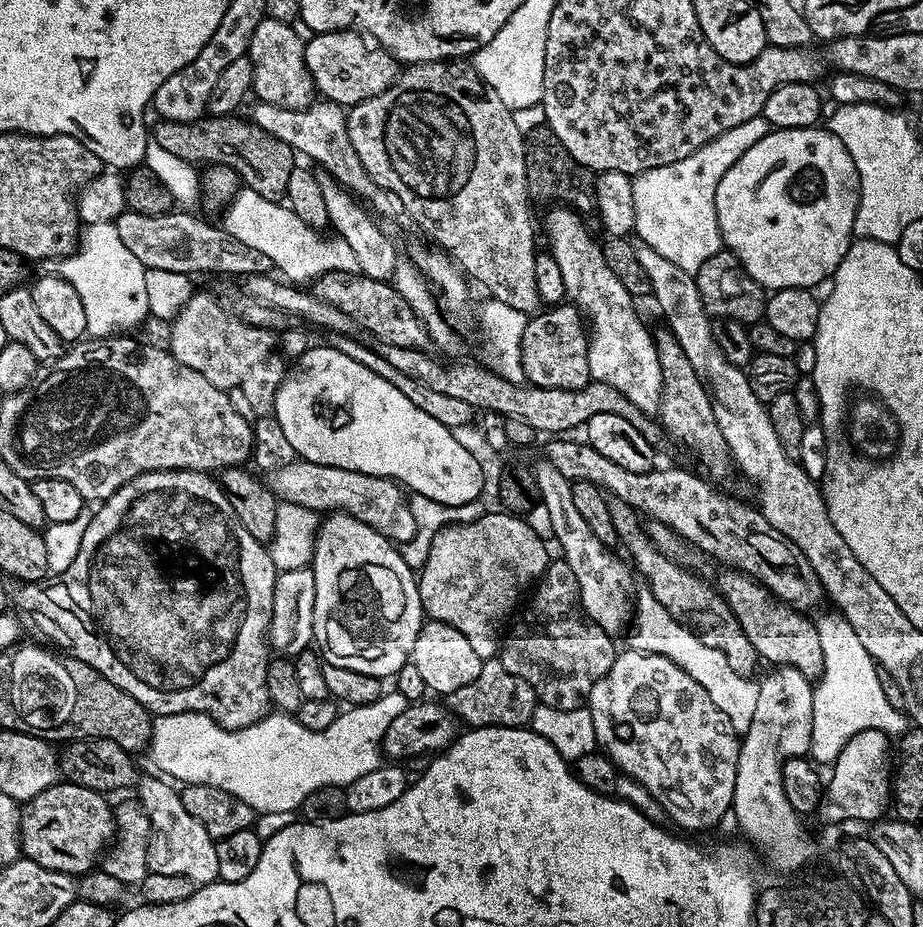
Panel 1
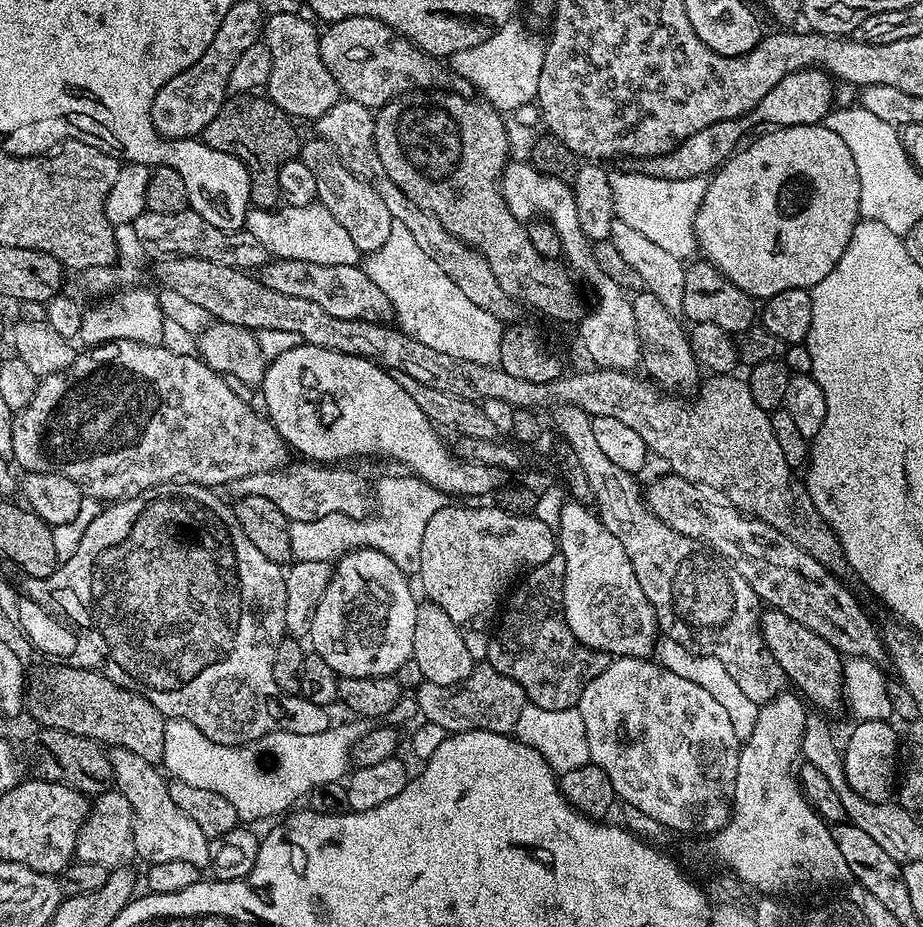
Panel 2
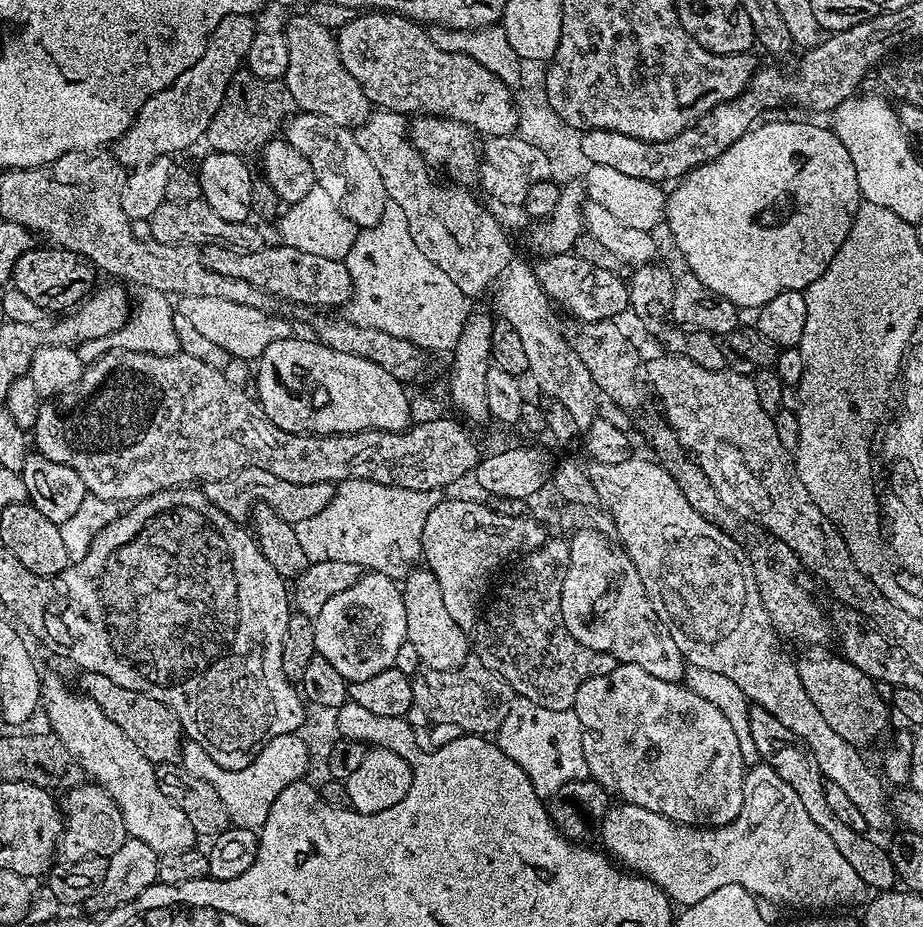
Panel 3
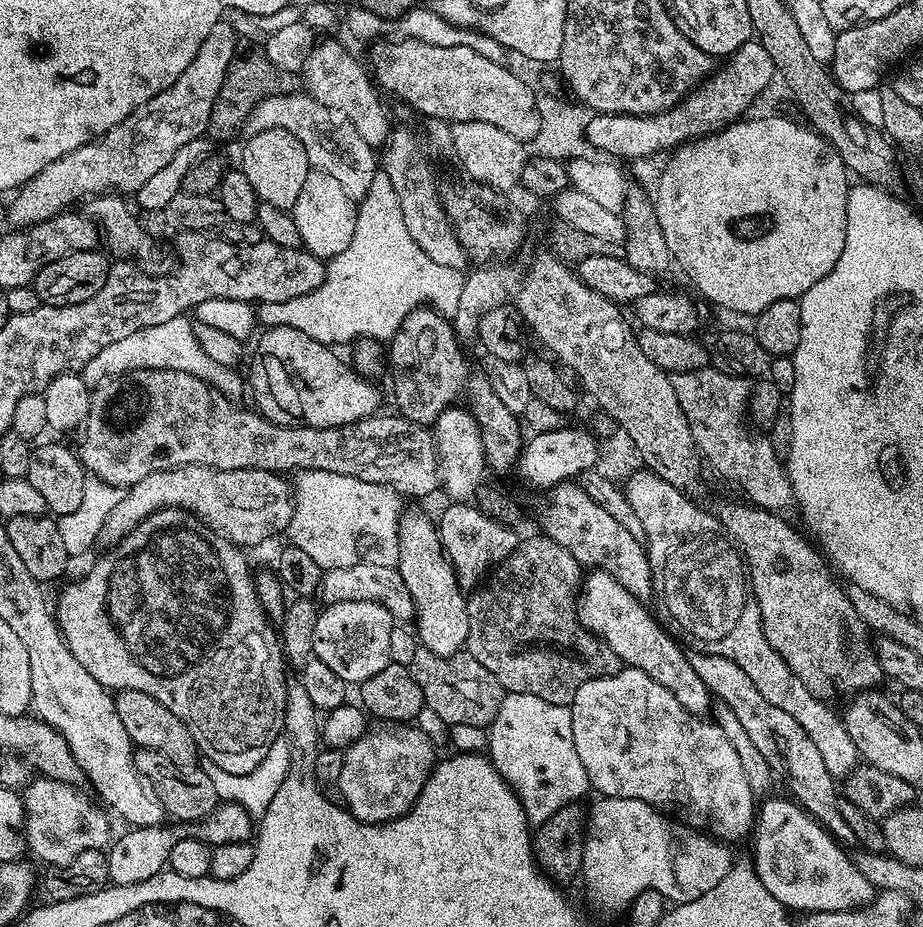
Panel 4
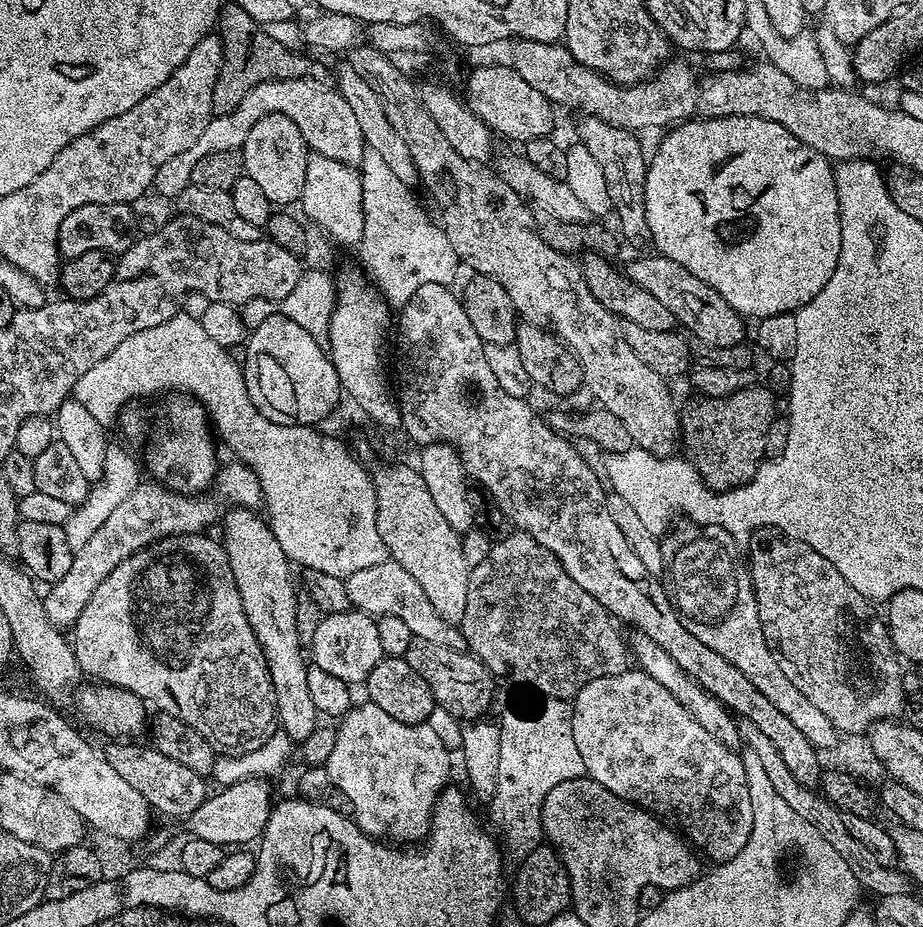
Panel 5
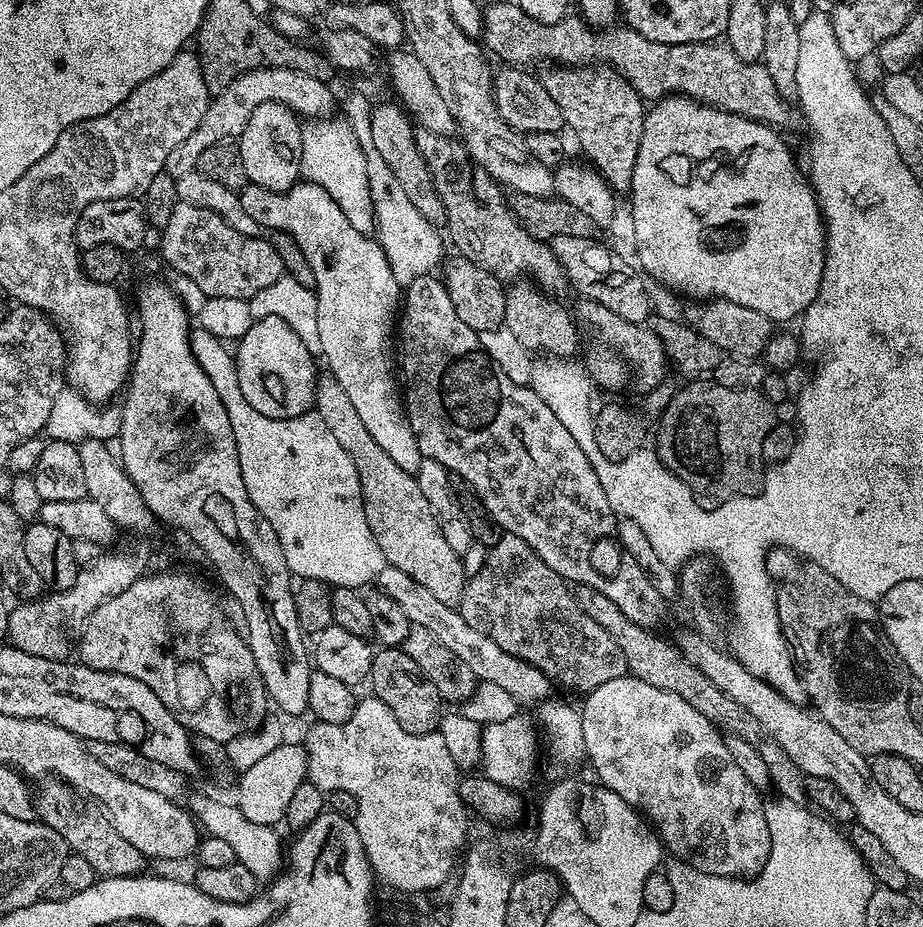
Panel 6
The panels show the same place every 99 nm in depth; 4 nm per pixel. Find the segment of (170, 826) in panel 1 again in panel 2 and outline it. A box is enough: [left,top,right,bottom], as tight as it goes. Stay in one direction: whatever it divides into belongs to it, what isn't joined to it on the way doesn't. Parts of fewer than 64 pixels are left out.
[110,747,210,870]

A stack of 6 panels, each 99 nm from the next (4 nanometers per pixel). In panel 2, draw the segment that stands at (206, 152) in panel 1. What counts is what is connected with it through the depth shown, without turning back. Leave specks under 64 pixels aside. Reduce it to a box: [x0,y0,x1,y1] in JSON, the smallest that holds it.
[202,94,302,210]

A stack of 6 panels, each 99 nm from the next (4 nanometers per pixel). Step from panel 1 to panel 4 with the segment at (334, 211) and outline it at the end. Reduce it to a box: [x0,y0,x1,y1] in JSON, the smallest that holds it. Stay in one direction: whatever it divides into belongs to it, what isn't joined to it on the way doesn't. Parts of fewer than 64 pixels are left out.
[243,90,378,202]

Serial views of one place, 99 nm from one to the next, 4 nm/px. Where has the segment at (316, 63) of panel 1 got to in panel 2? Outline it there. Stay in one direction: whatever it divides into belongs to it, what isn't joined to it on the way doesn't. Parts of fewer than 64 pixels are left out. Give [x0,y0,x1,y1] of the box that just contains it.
[320,16,444,110]

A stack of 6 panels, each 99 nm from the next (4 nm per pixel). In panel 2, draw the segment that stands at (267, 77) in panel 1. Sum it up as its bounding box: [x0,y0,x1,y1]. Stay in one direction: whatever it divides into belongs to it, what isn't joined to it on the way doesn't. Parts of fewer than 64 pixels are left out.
[262,12,342,122]

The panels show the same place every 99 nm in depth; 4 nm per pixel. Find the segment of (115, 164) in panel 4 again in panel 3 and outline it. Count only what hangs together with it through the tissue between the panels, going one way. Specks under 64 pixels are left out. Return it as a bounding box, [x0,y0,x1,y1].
[114,14,258,170]

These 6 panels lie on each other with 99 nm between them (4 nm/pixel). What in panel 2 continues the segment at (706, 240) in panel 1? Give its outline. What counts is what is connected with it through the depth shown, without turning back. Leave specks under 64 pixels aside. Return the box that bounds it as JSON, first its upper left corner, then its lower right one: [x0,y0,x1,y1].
[611,170,708,261]

